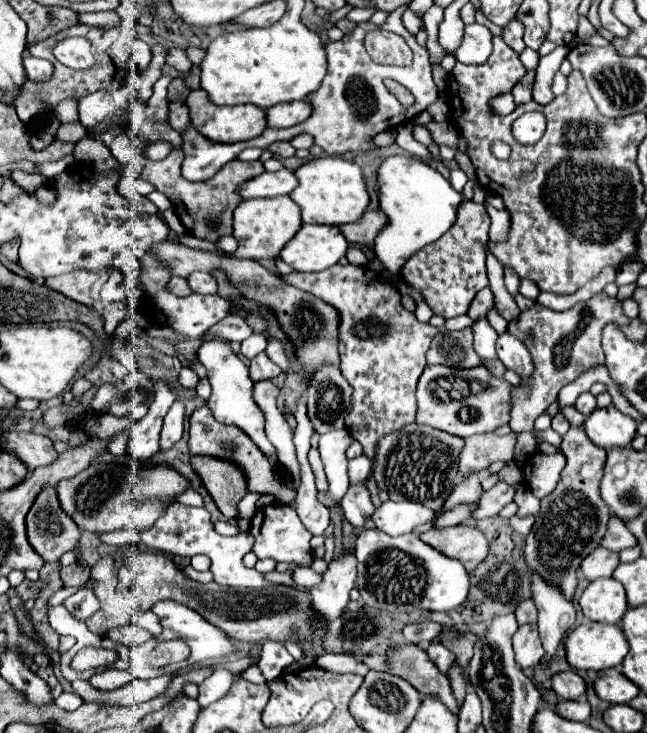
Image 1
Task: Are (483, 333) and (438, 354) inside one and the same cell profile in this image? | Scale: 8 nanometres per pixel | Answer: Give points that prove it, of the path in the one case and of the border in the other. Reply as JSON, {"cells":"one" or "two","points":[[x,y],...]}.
{"cells":"two","points":[[471,328],[473,332],[473,347],[475,348],[477,355],[480,355],[480,358],[482,360]]}

